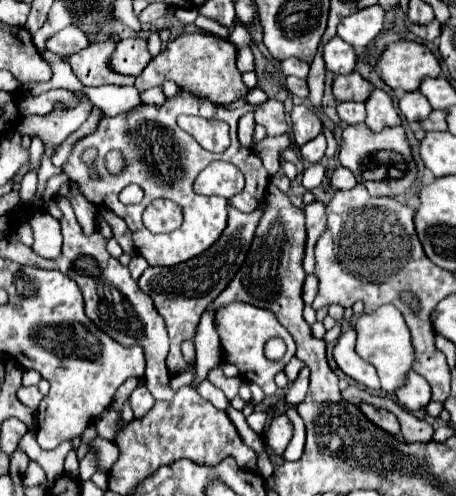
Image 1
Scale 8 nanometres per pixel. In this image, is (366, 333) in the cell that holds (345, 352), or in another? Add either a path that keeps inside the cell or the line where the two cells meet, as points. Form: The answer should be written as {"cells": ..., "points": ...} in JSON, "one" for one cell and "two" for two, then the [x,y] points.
{"cells":"two","points":[[352,325],[355,327],[356,332],[355,350],[363,360],[366,360],[375,367],[380,380],[381,392]]}

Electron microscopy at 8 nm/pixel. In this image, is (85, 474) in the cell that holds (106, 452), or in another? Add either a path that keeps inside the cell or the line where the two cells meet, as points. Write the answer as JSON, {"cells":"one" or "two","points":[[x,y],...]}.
{"cells":"two","points":[[89,451],[97,452],[97,456],[95,456],[95,458],[97,458],[97,470],[99,471]]}

